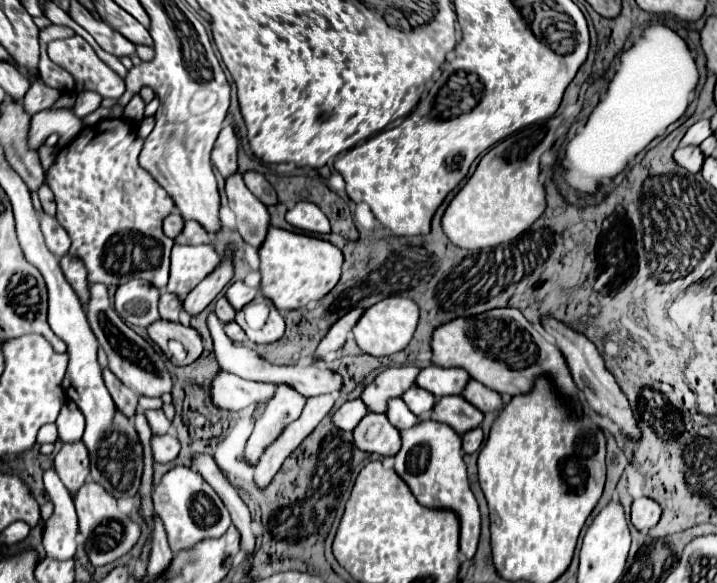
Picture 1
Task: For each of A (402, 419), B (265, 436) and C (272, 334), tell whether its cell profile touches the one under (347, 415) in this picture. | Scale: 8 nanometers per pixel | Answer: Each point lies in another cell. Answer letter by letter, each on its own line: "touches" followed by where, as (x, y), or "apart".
A: apart
B: apart
C: apart

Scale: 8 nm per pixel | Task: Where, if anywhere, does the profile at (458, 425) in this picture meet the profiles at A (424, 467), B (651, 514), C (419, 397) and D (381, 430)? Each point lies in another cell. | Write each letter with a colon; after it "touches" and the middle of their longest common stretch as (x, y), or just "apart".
A: touches (447, 424)
B: apart
C: touches (432, 409)
D: apart

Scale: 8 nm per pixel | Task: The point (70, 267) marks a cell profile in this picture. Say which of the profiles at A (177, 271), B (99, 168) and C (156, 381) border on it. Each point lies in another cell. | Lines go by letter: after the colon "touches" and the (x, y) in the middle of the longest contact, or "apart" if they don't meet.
A: apart
B: touches (83, 265)
C: touches (88, 293)

